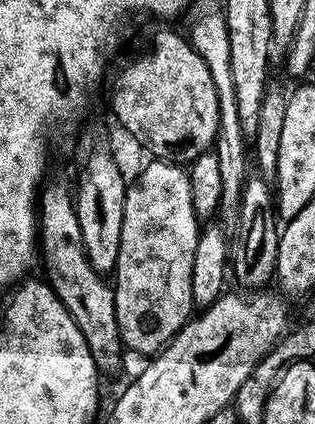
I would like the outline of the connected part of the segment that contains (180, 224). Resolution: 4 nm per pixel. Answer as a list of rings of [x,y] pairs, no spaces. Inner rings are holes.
[[[150,161],[138,180],[127,186],[119,257],[112,272],[118,335],[127,352],[157,355],[191,318],[195,310],[192,265],[199,232],[200,220],[193,209],[187,168]]]

